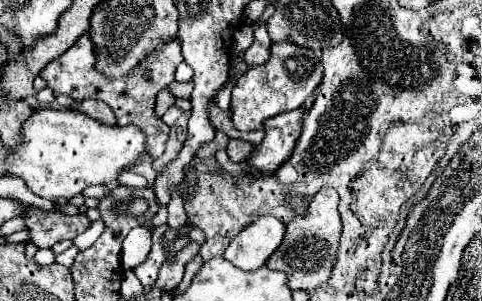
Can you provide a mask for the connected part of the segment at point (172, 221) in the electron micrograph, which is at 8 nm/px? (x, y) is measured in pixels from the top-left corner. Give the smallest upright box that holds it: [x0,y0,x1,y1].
[168,193,186,227]

